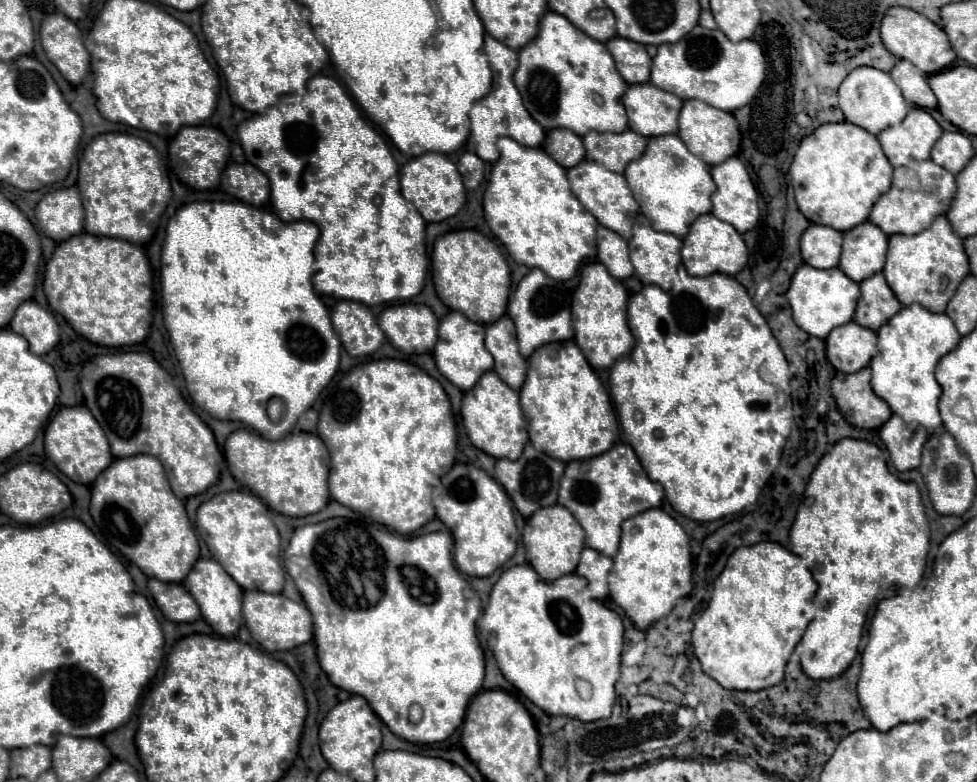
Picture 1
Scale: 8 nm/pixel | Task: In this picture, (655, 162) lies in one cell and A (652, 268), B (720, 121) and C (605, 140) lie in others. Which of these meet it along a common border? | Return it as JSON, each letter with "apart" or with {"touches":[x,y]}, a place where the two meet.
{"A":{"touches":[658,229]},"B":{"touches":[691,150]},"C":{"touches":[636,157]}}

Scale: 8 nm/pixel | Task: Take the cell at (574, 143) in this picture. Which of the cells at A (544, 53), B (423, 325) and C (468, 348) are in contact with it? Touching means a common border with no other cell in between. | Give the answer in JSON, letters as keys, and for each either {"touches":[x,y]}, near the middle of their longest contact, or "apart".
{"A":{"touches":[567,129]},"B":"apart","C":"apart"}

